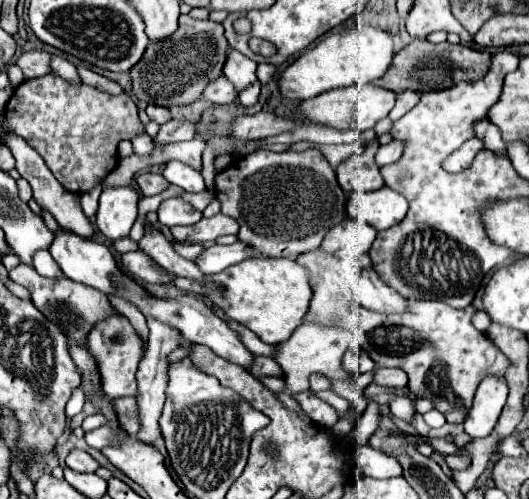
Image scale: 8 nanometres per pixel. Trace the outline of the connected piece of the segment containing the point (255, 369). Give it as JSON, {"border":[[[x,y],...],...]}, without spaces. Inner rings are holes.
{"border":[[[255,357],[255,363],[247,371],[255,373],[255,375],[275,375],[275,377],[279,377],[283,373],[279,363],[271,357]]]}

